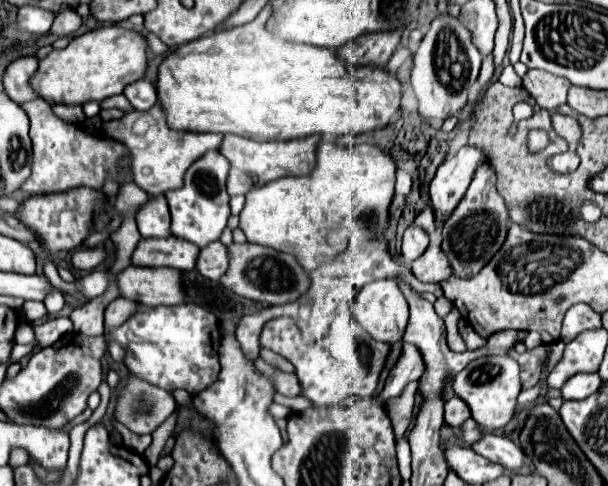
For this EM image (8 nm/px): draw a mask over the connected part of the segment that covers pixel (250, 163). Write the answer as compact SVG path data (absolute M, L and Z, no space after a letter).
M227 134L221 144L221 154L229 160L229 176L227 176L227 192L229 196L247 194L251 186L261 186L271 180L283 176L307 176L315 164L315 150L319 144L319 136L297 138L289 142L255 142L237 134Z

